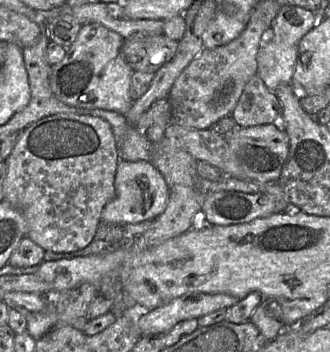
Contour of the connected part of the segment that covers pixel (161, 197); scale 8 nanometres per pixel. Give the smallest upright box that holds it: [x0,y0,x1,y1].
[101,160,170,225]

